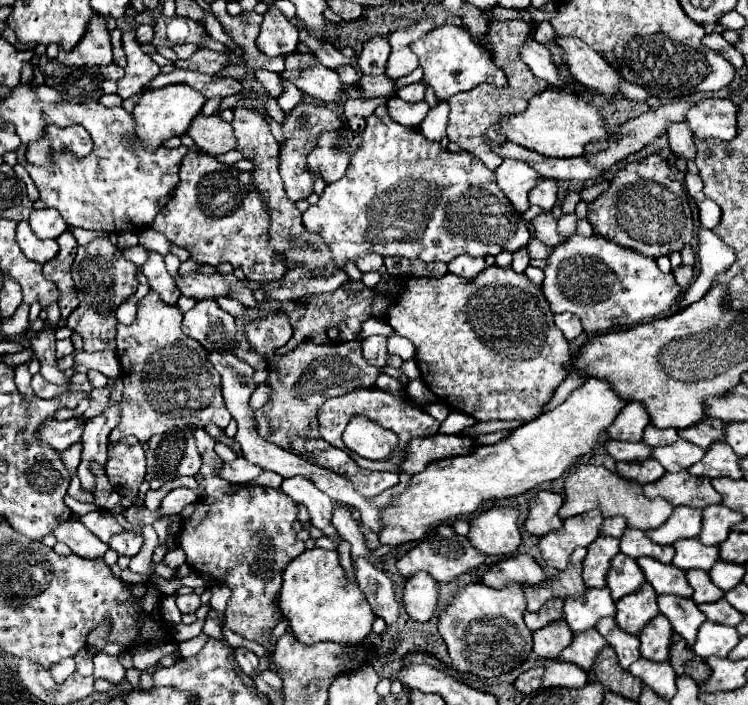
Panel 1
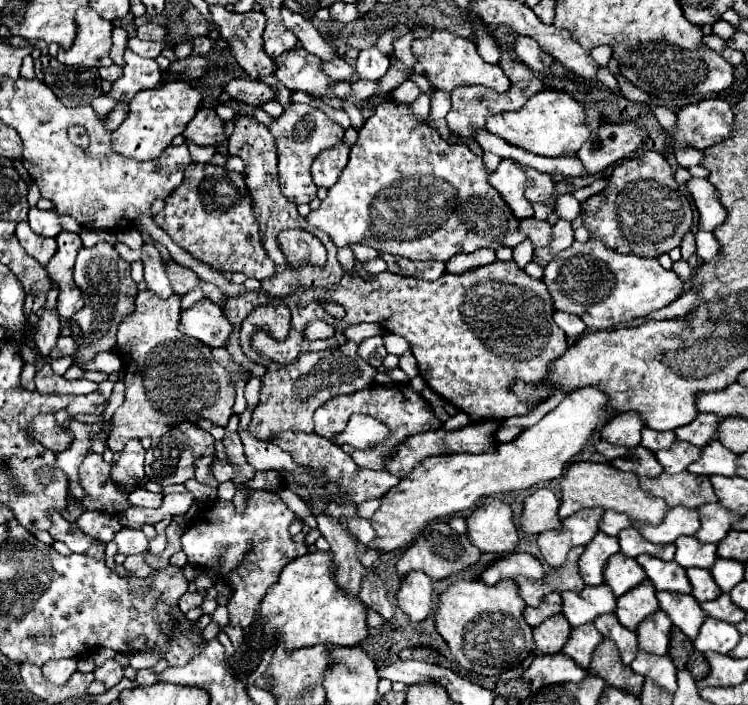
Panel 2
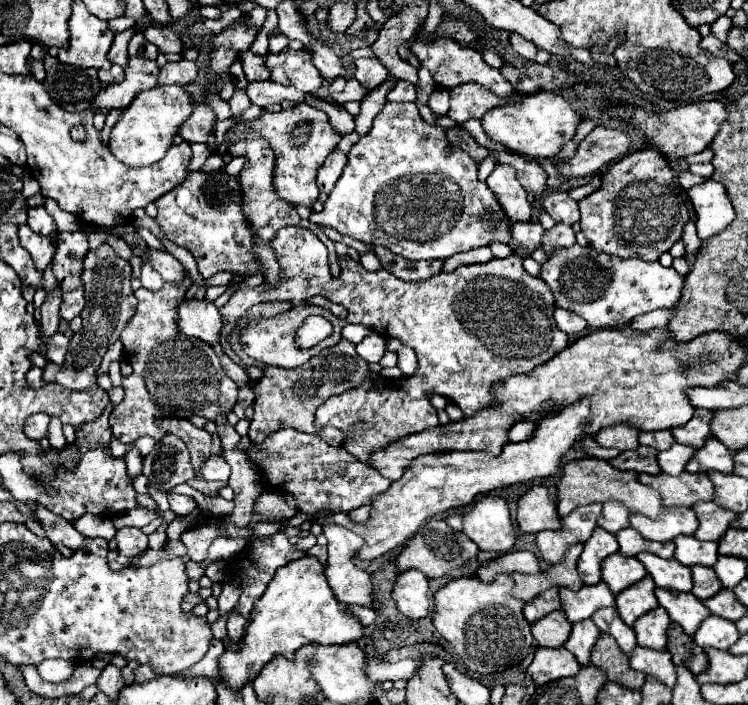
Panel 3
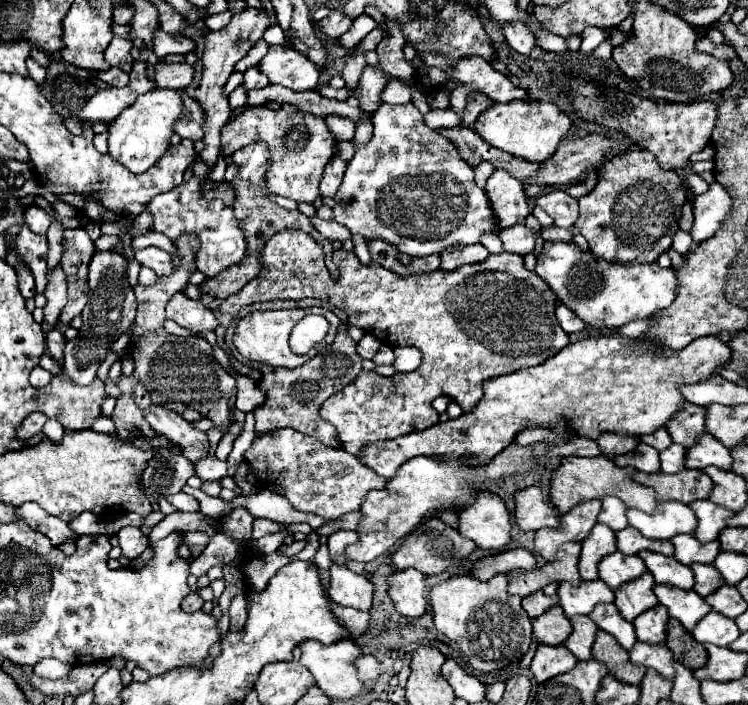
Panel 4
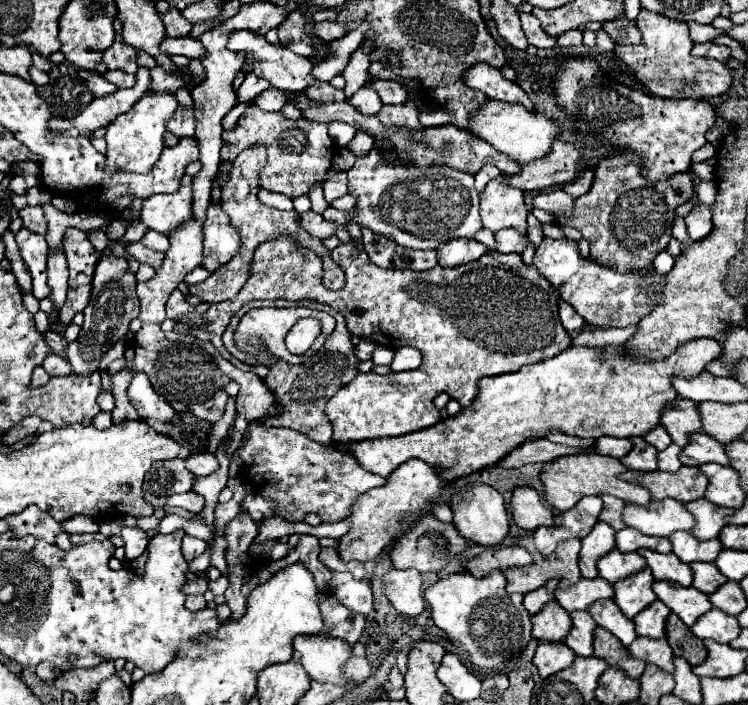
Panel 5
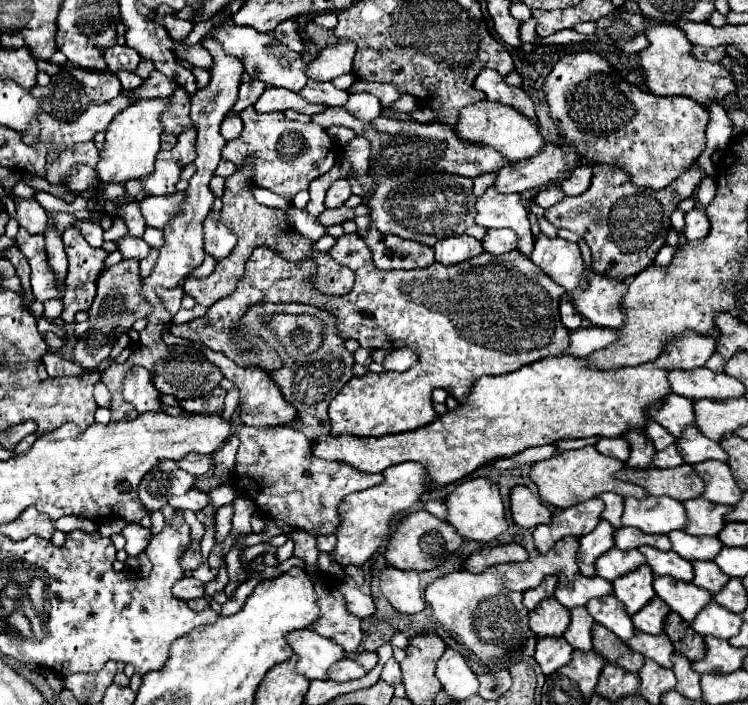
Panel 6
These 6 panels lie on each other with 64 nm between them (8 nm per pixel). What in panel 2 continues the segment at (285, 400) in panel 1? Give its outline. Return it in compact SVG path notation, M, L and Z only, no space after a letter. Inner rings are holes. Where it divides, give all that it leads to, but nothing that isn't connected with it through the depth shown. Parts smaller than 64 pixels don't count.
M240 336L241 349L252 362L266 367L266 374L262 378L260 388L260 402L254 408L252 422L248 432L258 440L268 440L272 434L282 430L296 430L296 432L314 432L312 414L316 408L320 408L326 400L338 396L356 392L362 388L368 388L374 382L376 368L372 368L368 362L364 362L358 356L358 344L346 342L338 348L330 348L324 352L310 352L300 356L296 364L282 366L258 354L250 342L250 336Z

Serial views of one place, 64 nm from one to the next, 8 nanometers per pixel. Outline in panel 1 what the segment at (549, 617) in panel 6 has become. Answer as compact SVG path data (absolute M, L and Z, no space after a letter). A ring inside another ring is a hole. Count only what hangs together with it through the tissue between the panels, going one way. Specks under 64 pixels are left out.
M564 618L534 632L534 652L540 658L558 658L560 652L570 642L572 642L572 630L568 628Z

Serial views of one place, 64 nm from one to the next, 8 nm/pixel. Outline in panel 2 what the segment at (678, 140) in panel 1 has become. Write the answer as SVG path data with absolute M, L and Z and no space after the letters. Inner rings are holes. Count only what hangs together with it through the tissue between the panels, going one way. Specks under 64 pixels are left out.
M653 103L650 104L650 107L664 130L674 130L674 112L672 112L670 108L666 108L666 106L656 106L656 104ZM674 148L674 154L676 154L676 160L680 166L684 168L690 168L690 166L696 166L704 160L704 154L700 150L692 150L692 148Z

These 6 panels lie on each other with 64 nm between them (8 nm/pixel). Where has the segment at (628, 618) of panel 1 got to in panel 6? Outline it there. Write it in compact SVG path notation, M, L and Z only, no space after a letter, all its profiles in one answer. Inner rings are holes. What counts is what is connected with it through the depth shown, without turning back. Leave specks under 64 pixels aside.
M644 564L642 568L636 568L612 582L616 598L624 602L626 612L630 616L642 610L656 596L652 588L652 580L654 580L654 574L648 568L648 564Z

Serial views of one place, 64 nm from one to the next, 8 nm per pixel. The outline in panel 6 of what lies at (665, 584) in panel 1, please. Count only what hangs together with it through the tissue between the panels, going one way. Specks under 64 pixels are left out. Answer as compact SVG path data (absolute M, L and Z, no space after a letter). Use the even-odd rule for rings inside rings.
M640 546L638 550L646 556L652 572L658 576L672 576L672 578L684 580L684 582L690 582L694 578L692 564L688 560L676 556L676 552L672 552L672 550L662 552L652 546Z

